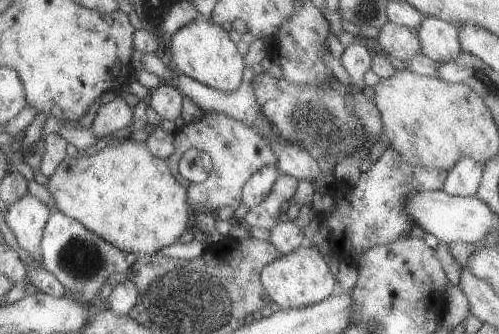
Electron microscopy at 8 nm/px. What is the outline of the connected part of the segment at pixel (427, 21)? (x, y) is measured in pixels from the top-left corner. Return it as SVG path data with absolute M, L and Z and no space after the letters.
M423 17L418 26L420 52L434 61L450 61L460 51L458 27L435 17Z

